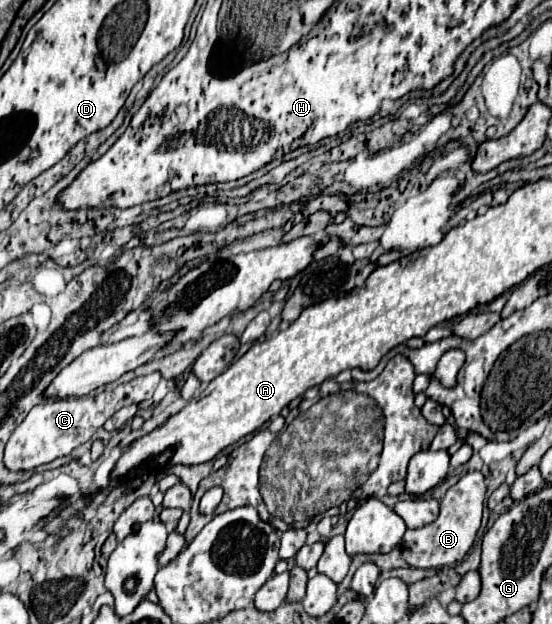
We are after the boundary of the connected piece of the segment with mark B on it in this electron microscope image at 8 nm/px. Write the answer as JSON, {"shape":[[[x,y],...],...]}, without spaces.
{"shape":[[[468,472],[466,476],[462,476],[454,486],[448,488],[446,496],[440,500],[440,514],[434,522],[422,528],[406,530],[400,544],[404,560],[414,568],[440,568],[462,560],[470,550],[476,532],[480,528],[484,496],[486,496],[486,484],[482,472]]]}

